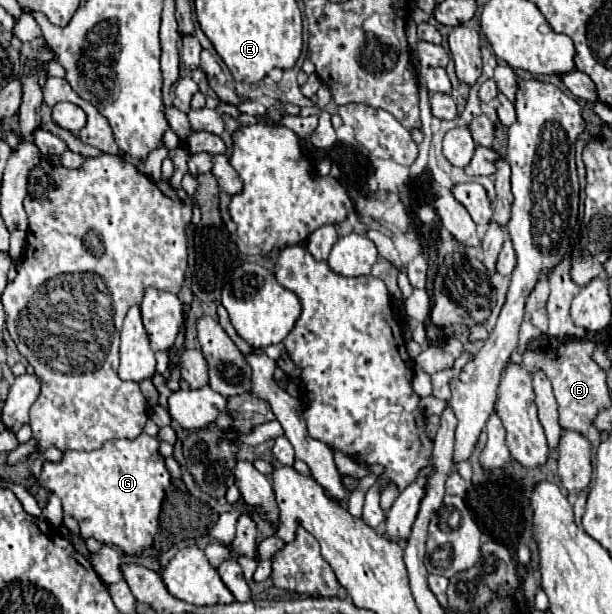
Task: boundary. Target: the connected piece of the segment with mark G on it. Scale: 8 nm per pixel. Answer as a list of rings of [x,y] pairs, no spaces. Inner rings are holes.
[[[140,433],[136,439],[112,439],[96,451],[66,451],[60,463],[44,463],[40,485],[62,499],[64,515],[70,515],[80,525],[80,537],[94,537],[100,543],[114,543],[126,555],[134,555],[140,549],[148,549],[158,531],[158,513],[164,499],[164,489],[170,485],[170,471],[164,457],[158,451],[160,441],[148,433]]]

